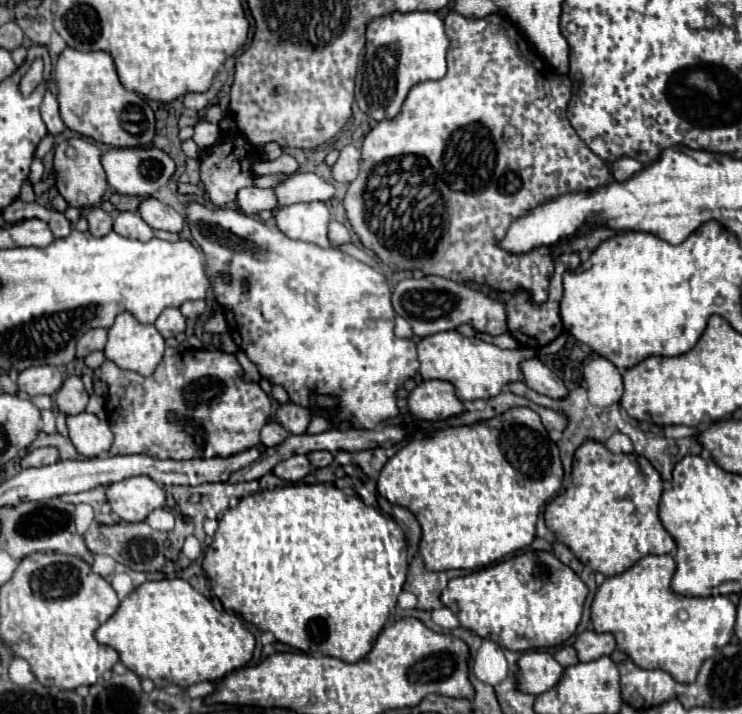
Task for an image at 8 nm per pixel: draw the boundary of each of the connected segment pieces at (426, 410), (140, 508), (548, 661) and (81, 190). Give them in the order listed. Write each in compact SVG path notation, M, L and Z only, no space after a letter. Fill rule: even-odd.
M444 380L420 382L408 396L408 408L416 418L428 422L446 420L466 410L464 402L456 398L454 386Z
M144 476L126 478L106 488L106 498L112 512L124 522L142 522L152 510L160 508L166 500L166 492Z
M524 652L518 658L516 690L538 696L560 680L562 670L564 668L548 652Z
M70 138L62 142L54 152L56 188L60 196L74 208L98 206L106 194L106 174L100 166L100 150L96 143L87 138Z

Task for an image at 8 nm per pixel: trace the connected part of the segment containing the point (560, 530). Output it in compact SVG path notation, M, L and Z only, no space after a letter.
M588 440L574 454L572 484L566 488L564 494L556 496L546 506L544 518L556 540L566 544L582 564L590 566L594 572L602 572L604 576L616 576L648 554L672 554L676 550L674 538L662 526L658 516L660 494L662 478L644 456L612 454L604 444Z

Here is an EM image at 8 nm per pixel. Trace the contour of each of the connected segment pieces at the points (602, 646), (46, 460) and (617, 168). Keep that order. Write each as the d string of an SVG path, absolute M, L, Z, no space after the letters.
M586 630L576 638L574 648L578 652L580 662L590 662L602 656L610 656L616 648L616 640L612 634L598 634L598 632Z
M38 448L38 450L32 450L28 452L20 466L22 468L40 468L40 466L48 466L48 464L54 464L58 460L58 452L56 448Z
M624 156L624 158L618 158L614 164L612 164L612 174L614 174L614 178L618 180L618 182L626 182L628 178L632 178L636 172L640 172L642 170L642 164L640 162L636 162L634 158L628 158L628 156Z

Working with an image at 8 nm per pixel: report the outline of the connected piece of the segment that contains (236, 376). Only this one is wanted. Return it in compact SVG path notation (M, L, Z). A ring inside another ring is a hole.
M186 350L174 356L162 358L156 372L148 378L122 370L112 362L104 362L96 376L108 384L106 410L114 420L114 444L108 454L146 454L160 460L192 460L192 458L228 458L246 448L260 444L260 428L266 424L272 412L270 398L254 384L240 378L240 364L234 354L222 350Z

